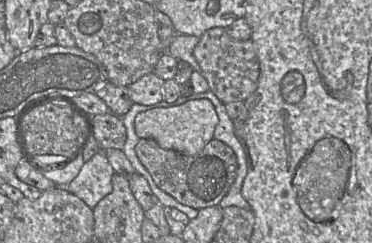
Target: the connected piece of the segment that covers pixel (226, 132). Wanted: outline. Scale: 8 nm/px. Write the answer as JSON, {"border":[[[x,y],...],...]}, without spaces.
{"border":[[[210,90],[204,93],[192,93],[189,96],[175,100],[173,103],[175,104],[175,106],[178,106],[189,100],[196,100],[196,99],[208,99],[214,105],[218,115],[218,124],[215,128],[213,138],[226,143],[233,149],[238,161],[237,173],[240,174],[241,172],[240,159],[244,159],[246,163],[246,157],[244,150],[235,134],[234,122],[229,117],[225,104]]]}

